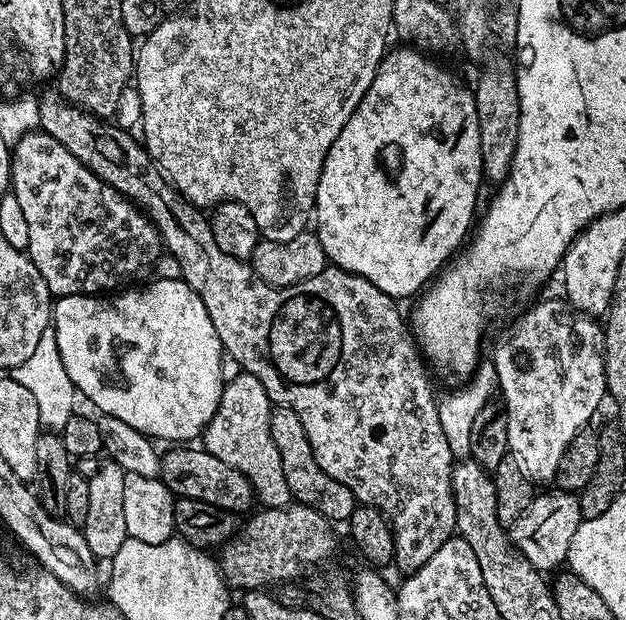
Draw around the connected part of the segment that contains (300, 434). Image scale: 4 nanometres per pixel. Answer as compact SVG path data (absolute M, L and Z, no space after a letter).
M277 405L270 410L271 441L275 441L275 449L279 449L279 461L283 461L283 478L287 481L290 496L300 506L310 507L321 514L324 519L334 524L344 524L351 513L359 506L357 498L347 489L347 485L339 485L323 469L319 469L319 461L315 461L315 453L311 449L311 441L307 441L307 429L303 429L303 421L299 421L299 413L284 405Z

